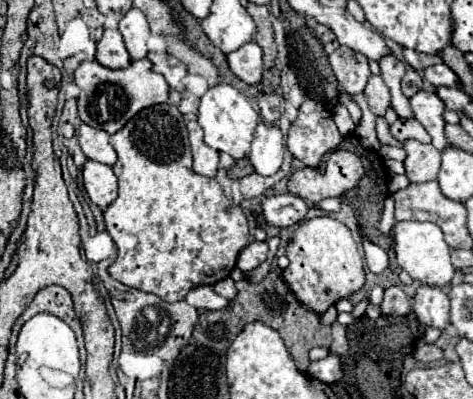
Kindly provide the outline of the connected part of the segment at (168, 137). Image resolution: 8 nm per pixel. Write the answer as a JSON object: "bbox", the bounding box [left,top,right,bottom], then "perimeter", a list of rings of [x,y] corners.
{"bbox":[103,103,249,303],"perimeter":[[[169,103],[139,111],[121,131],[111,135],[117,151],[113,171],[119,179],[119,197],[103,211],[105,229],[117,245],[117,259],[109,265],[109,275],[127,287],[159,295],[167,303],[177,303],[197,285],[215,285],[235,269],[239,251],[247,245],[249,225],[243,209],[223,195],[213,177],[201,177],[191,167],[191,147],[187,127],[177,107]]]}

